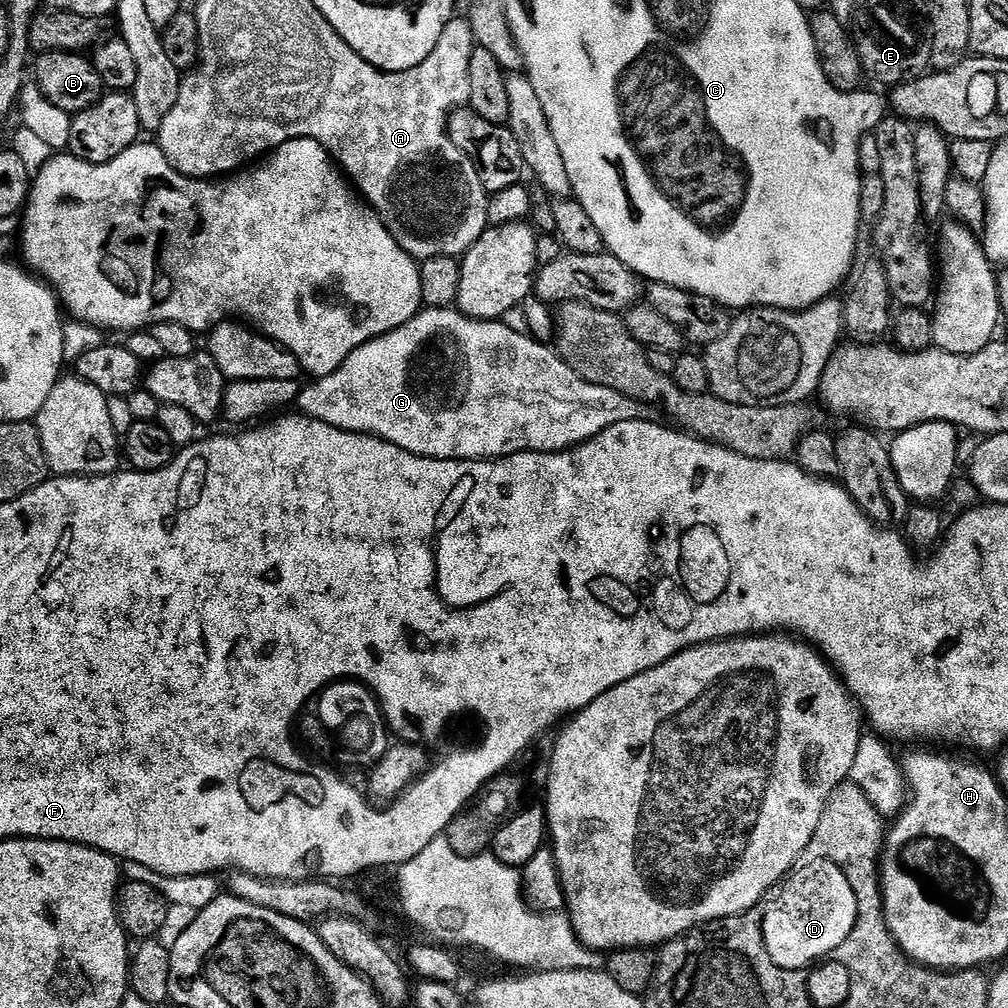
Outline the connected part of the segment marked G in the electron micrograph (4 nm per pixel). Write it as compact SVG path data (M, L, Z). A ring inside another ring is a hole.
M425 307L410 322L358 346L358 350L351 352L346 362L342 362L342 366L334 370L334 374L313 379L308 383L312 384L305 383L301 387L300 396L295 402L295 407L303 415L347 432L363 432L365 436L376 436L379 440L390 442L410 454L430 456L433 460L499 460L501 456L513 456L519 452L562 452L575 448L586 440L593 440L599 432L618 422L652 420L654 416L651 404L626 398L626 394L618 394L618 390L591 384L574 374L574 370L570 370L570 366L566 366L547 343L533 339L528 334L515 333L495 320L471 320L463 312L452 308Z

